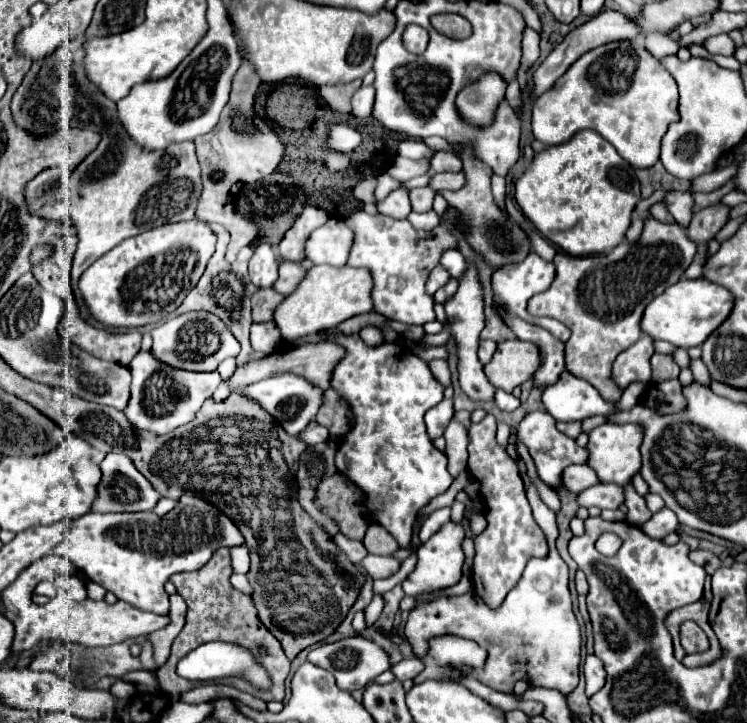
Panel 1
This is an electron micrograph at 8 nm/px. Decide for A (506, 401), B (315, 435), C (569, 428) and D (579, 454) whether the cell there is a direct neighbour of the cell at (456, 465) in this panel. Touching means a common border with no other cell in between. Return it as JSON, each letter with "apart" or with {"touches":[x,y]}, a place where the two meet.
{"A":"apart","B":"apart","C":"apart","D":"apart"}

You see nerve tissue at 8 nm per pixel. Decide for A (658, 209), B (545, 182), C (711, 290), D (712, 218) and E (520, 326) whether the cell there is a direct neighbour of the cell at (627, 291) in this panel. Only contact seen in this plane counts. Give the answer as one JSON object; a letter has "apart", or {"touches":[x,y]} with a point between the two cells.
{"A":{"touches":[660,221]},"B":{"touches":[590,254]},"C":{"touches":[651,301]},"D":{"touches":[690,237]},"E":{"touches":[564,356]}}

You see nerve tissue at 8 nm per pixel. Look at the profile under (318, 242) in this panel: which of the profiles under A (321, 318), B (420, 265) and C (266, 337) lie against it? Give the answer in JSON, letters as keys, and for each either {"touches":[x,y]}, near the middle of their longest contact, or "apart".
{"A":{"touches":[330,265]},"B":{"touches":[353,239]},"C":"apart"}

